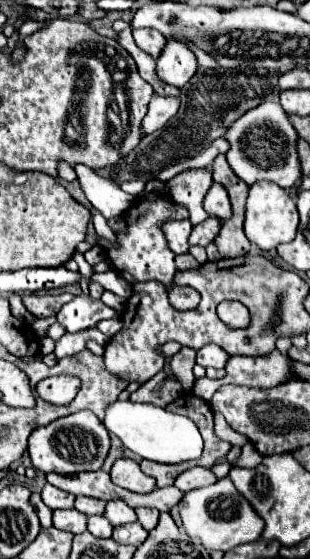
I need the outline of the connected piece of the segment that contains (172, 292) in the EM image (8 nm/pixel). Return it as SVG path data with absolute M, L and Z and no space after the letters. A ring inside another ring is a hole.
M161 194L155 202L147 202L147 200L137 200L129 212L125 214L125 222L129 226L129 230L125 234L117 234L121 248L111 248L107 246L107 242L97 240L99 246L103 246L109 254L109 258L113 260L113 268L129 282L147 282L147 280L159 280L161 284L167 286L167 294L169 294L169 302L173 308L177 310L193 310L201 296L195 288L191 286L177 286L173 284L173 278L177 274L177 270L191 270L191 268L199 268L201 264L189 256L189 254L175 254L169 252L163 232L161 232L161 218L187 218L187 210L183 206L177 206L173 200L169 200L165 194Z

